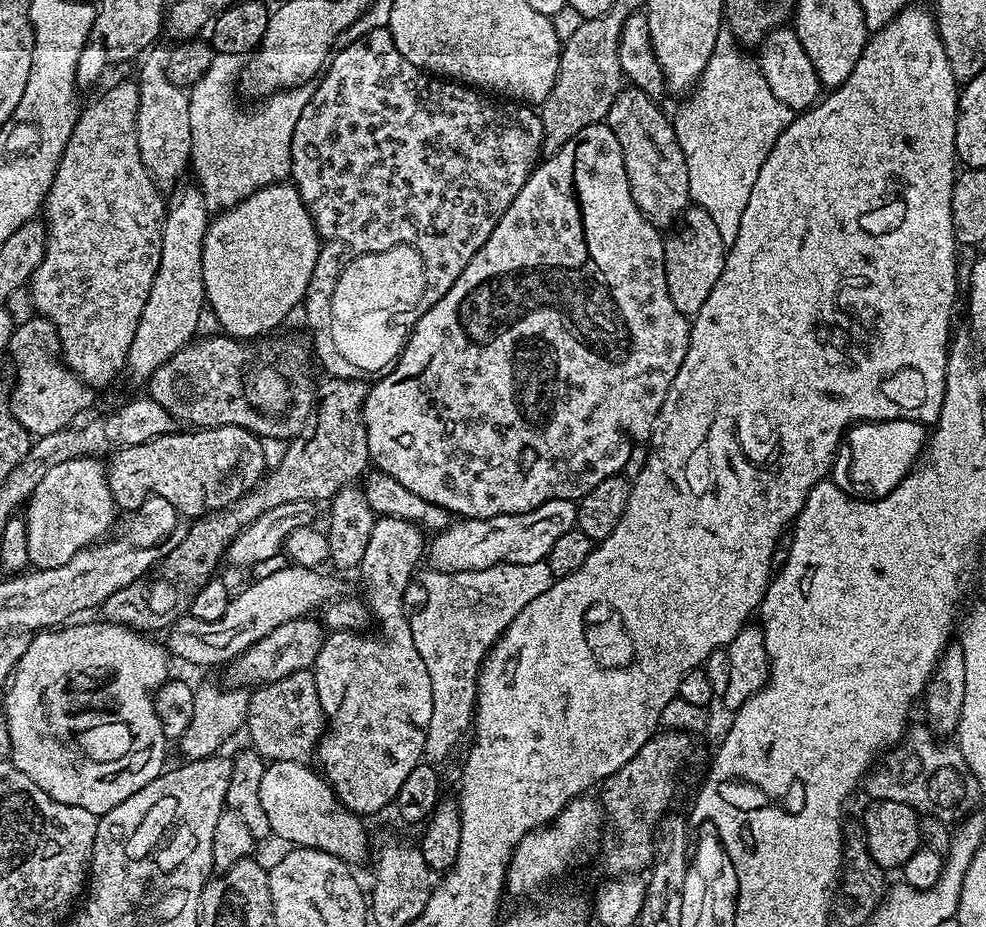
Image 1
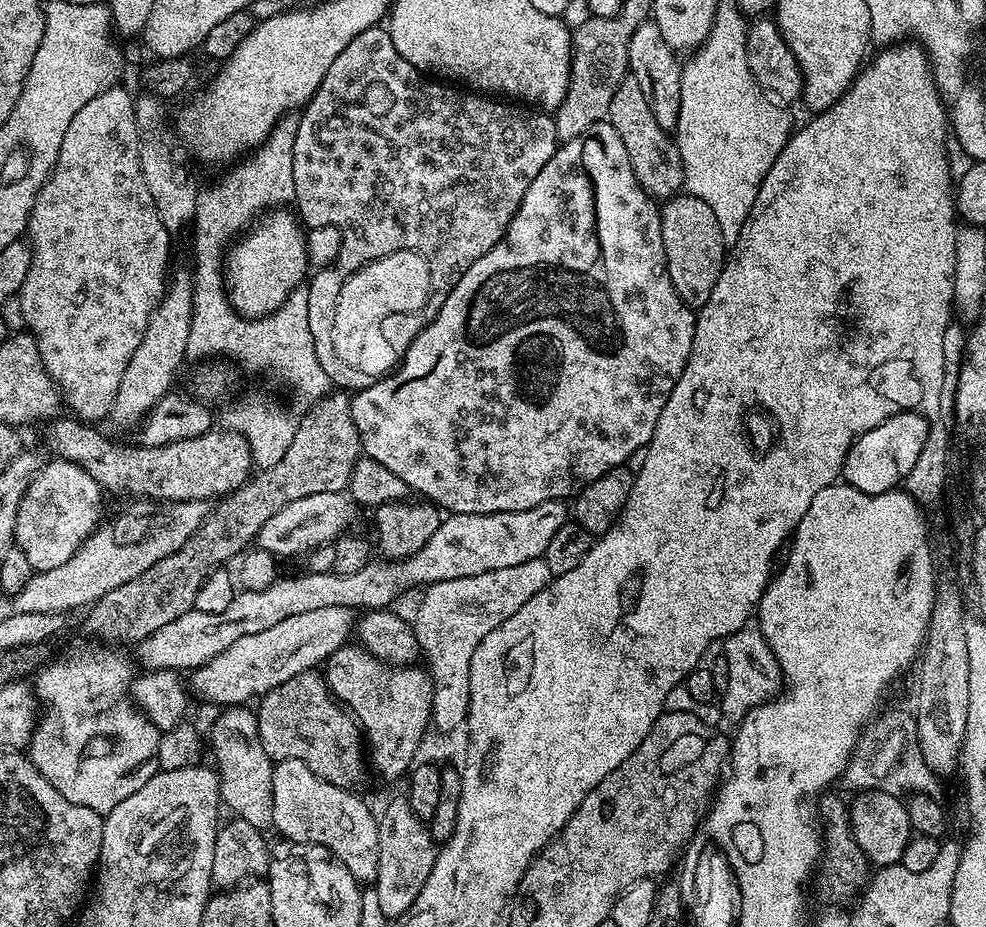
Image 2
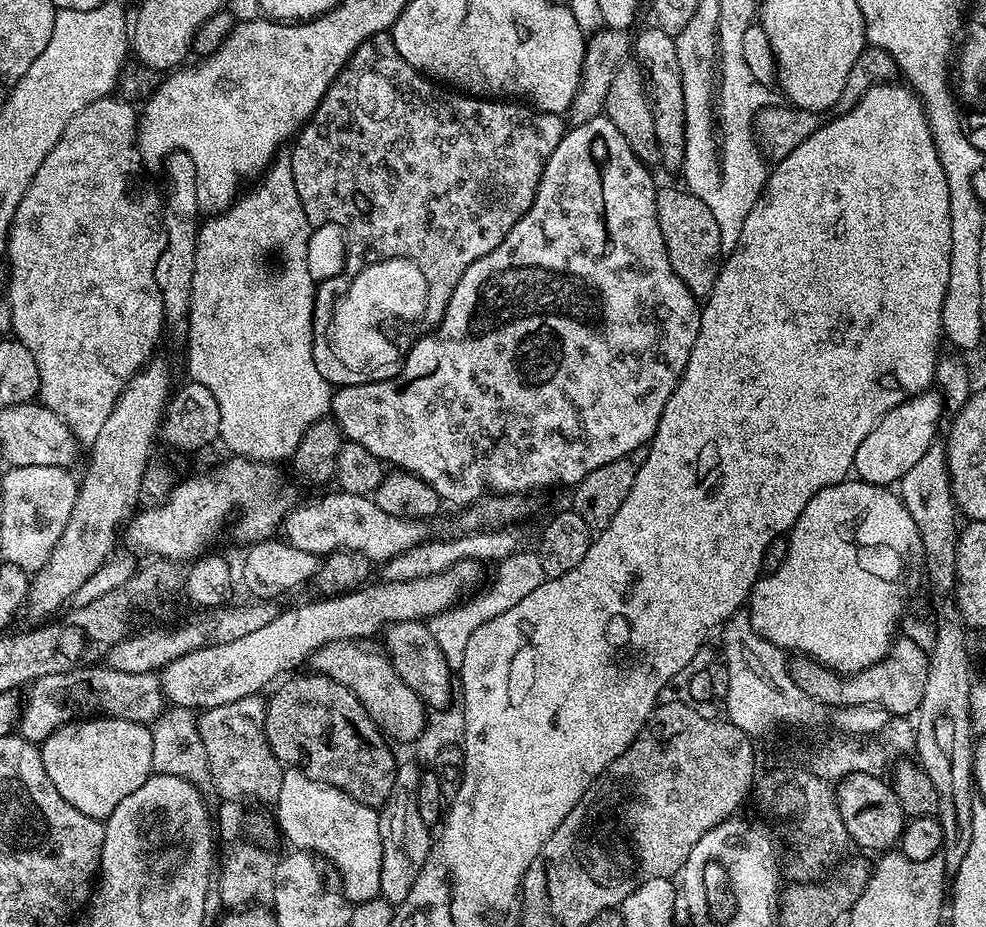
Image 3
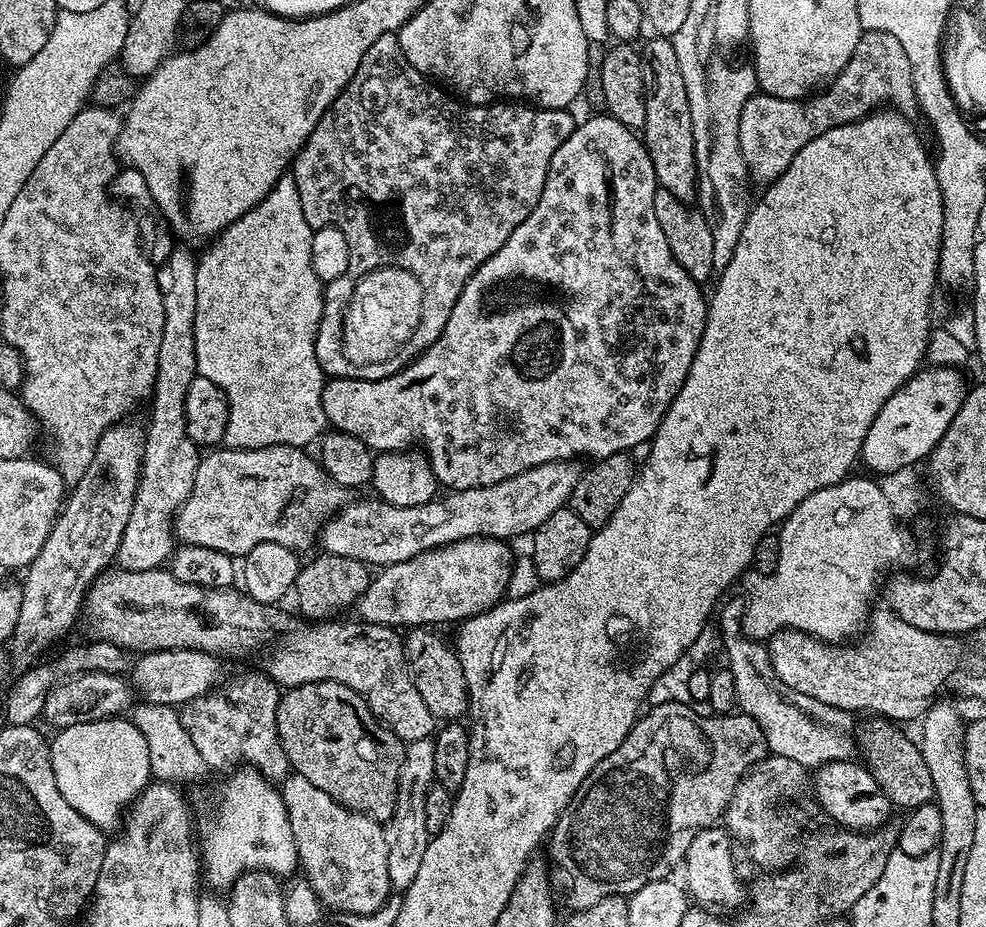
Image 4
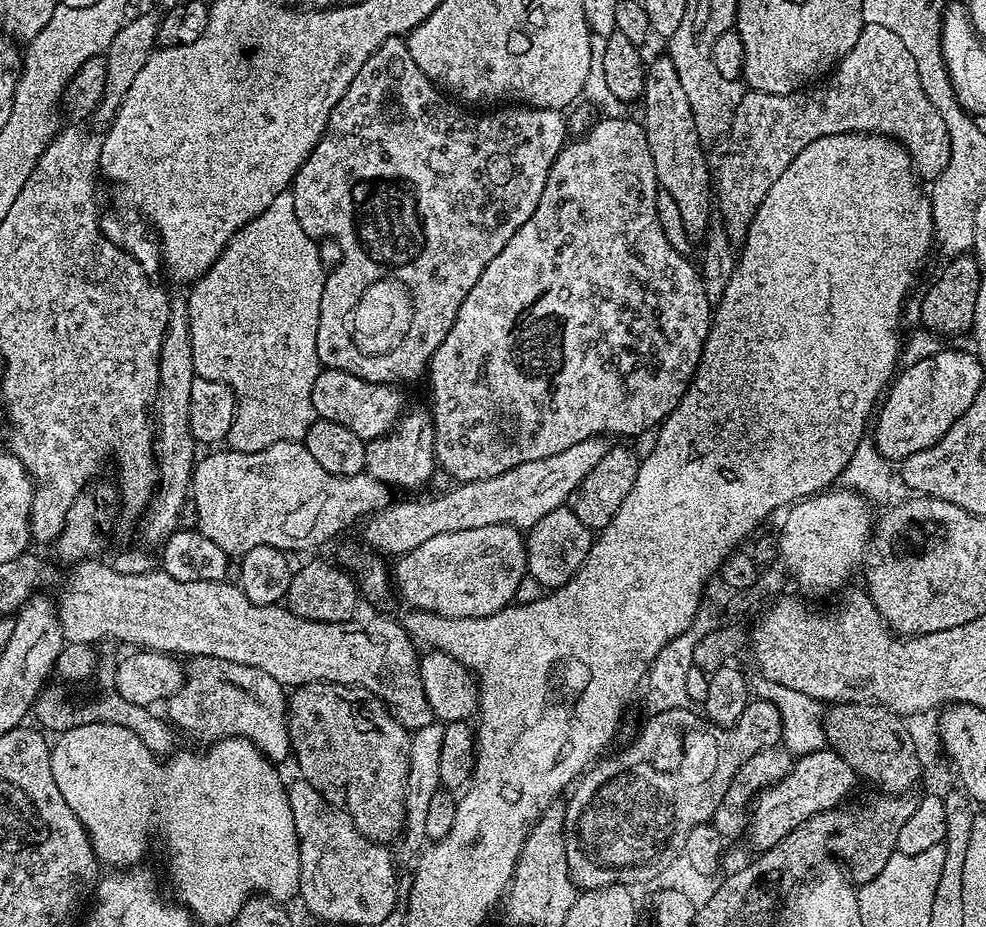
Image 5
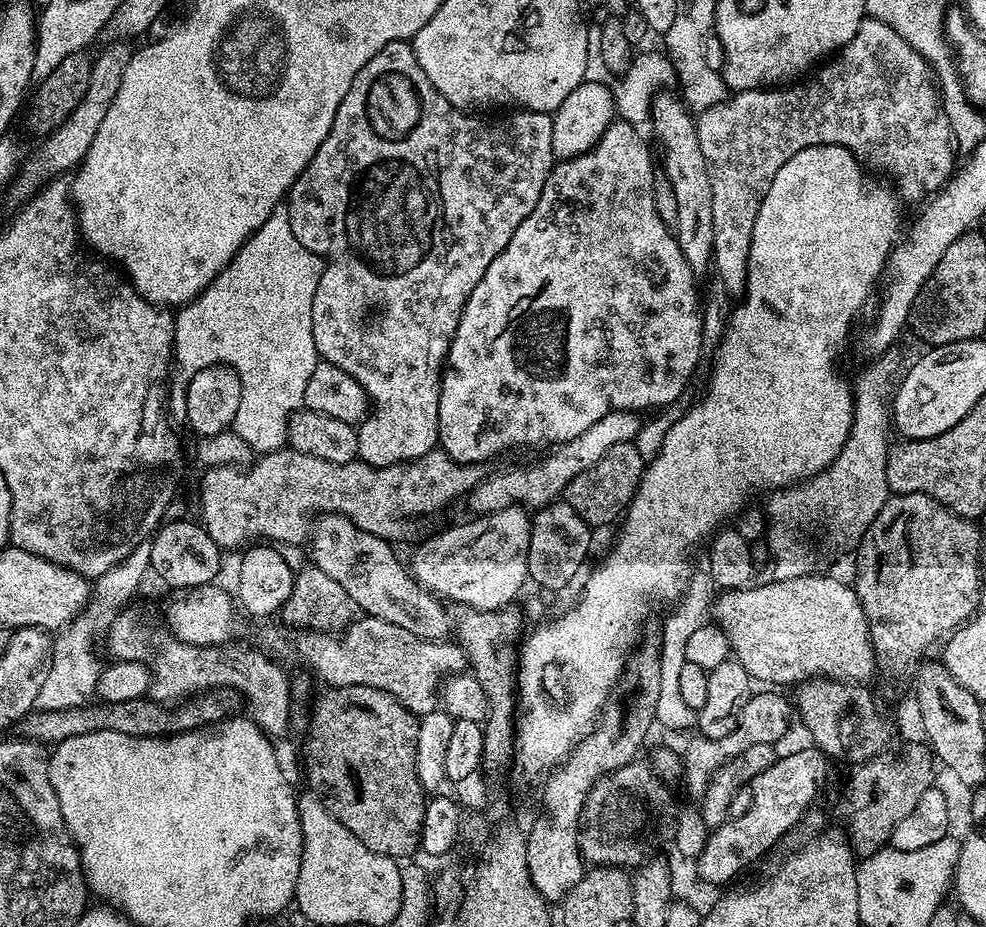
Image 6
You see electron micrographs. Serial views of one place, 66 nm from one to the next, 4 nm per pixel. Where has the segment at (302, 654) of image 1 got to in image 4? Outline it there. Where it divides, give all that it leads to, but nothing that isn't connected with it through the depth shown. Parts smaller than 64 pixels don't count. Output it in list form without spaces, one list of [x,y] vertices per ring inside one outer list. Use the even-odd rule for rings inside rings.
[[[471,536],[465,540],[458,540],[453,544],[445,544],[441,548],[431,548],[422,554],[418,554],[414,558],[410,558],[406,562],[398,562],[397,564],[390,565],[388,568],[377,571],[377,576],[375,573],[375,575],[369,579],[368,588],[360,595],[358,601],[358,609],[360,608],[359,619],[365,624],[387,624],[389,626],[401,626],[400,624],[405,624],[405,629],[411,630],[421,626],[436,626],[432,624],[454,623],[453,625],[455,625],[457,622],[467,620],[470,616],[476,616],[488,608],[493,608],[495,604],[505,599],[508,591],[508,583],[510,582],[510,574],[512,573],[512,565],[514,563],[514,555],[512,556],[511,550],[507,548],[508,546],[505,541],[494,540],[490,536]],[[189,648],[146,652],[131,665],[130,680],[135,691],[139,695],[141,692],[144,695],[141,697],[149,704],[183,706],[194,698],[207,696],[225,679],[223,678],[224,668],[220,664],[223,664],[221,657],[210,652],[199,652]]]

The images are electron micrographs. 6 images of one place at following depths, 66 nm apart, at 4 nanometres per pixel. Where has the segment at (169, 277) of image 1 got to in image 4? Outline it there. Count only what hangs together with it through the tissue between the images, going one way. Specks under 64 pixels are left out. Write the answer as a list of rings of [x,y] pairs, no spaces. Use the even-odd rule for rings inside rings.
[[[132,422],[113,424],[102,434],[90,466],[67,493],[66,503],[52,524],[50,534],[22,577],[22,611],[14,644],[40,652],[64,635],[82,612],[89,588],[115,561],[122,530],[130,522],[140,464],[144,461],[145,429]]]

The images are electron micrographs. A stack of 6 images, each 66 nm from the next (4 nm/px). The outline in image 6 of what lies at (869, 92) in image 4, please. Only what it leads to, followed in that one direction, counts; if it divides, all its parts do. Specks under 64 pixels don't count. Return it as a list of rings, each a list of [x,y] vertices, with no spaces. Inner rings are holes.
[[[866,18],[848,45],[841,48],[835,58],[821,63],[815,72],[816,77],[805,84],[793,83],[791,86],[773,86],[767,90],[755,88],[749,92],[737,92],[729,95],[721,104],[703,109],[695,117],[698,141],[709,168],[713,191],[714,270],[720,274],[719,283],[729,294],[743,293],[748,273],[750,238],[754,218],[758,218],[758,206],[762,206],[762,198],[766,198],[766,190],[770,190],[774,174],[778,174],[778,170],[782,170],[782,166],[786,166],[786,162],[790,162],[798,150],[819,144],[842,146],[854,153],[856,159],[873,173],[885,172],[893,176],[896,179],[895,191],[904,202],[923,201],[931,197],[954,175],[958,164],[956,139],[954,130],[950,130],[950,122],[940,110],[940,93],[932,70],[922,54],[918,54],[918,50],[914,50],[914,46],[907,44],[890,26],[881,20]]]

